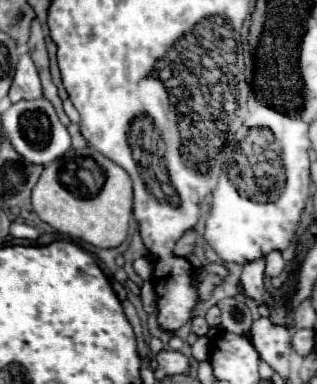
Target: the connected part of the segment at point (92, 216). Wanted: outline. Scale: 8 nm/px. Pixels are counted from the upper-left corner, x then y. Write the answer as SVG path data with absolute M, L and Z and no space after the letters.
M71 148L63 158L45 166L37 186L33 188L33 210L43 222L53 226L61 234L89 242L99 248L115 248L127 238L129 220L133 212L133 184L129 174L121 166L99 154L95 148Z

